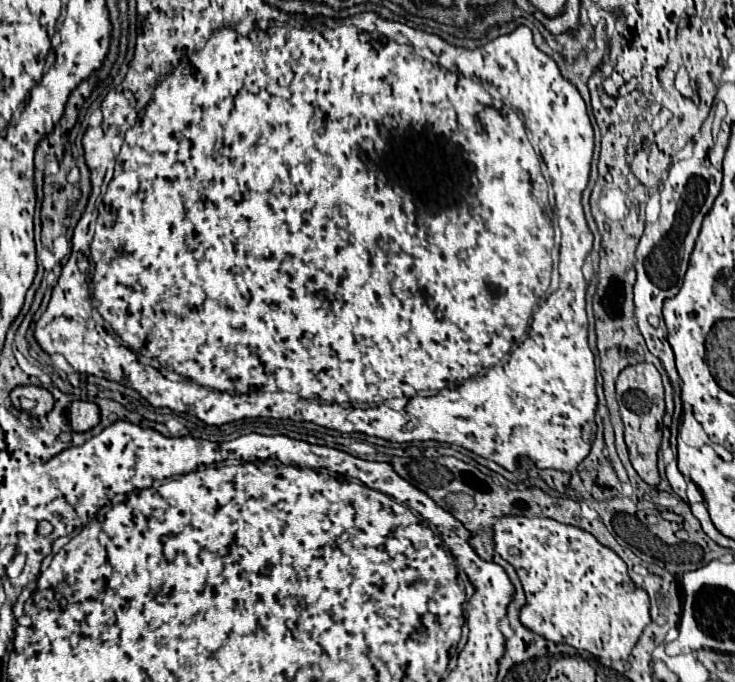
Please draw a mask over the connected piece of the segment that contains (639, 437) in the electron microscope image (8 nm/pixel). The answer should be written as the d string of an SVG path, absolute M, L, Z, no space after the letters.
M652 363L628 365L626 369L620 371L616 379L616 395L620 405L620 417L624 423L624 439L630 453L630 463L648 485L658 485L660 475L658 475L656 459L662 439L660 423L664 417L664 387L658 369Z

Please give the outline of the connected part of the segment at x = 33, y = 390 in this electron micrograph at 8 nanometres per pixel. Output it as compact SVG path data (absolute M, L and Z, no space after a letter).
M20 385L20 387L14 387L12 389L10 399L12 399L12 405L16 409L20 409L20 397L28 397L28 399L34 399L36 401L36 407L30 411L32 417L46 415L52 409L52 405L54 405L52 395L44 387L36 387L36 385Z

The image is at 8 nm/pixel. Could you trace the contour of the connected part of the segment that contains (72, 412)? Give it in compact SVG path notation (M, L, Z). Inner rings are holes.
M72 401L68 409L68 421L74 431L90 431L100 423L100 409L88 401Z

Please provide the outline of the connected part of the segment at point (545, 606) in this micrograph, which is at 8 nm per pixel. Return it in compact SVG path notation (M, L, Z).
M494 517L494 551L518 573L526 603L520 609L520 623L532 633L590 651L596 657L626 659L650 623L648 593L636 587L626 563L598 539L574 525L564 525L548 517Z

